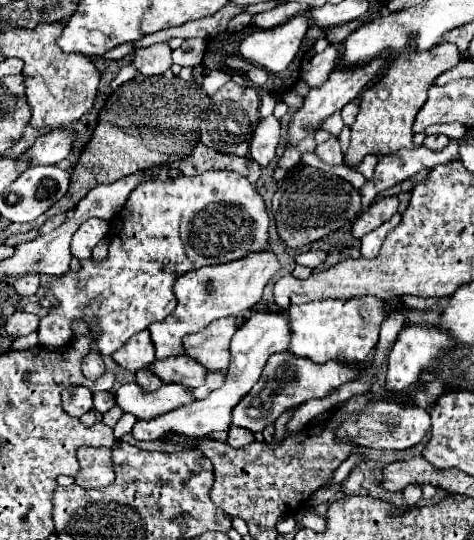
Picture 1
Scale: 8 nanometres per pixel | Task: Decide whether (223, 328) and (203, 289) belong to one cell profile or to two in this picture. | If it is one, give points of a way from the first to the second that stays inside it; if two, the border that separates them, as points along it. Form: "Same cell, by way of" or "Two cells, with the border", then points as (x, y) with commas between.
Two cells, with the border (183, 355), (183, 340), (186, 335), (203, 331), (212, 321), (235, 315)

